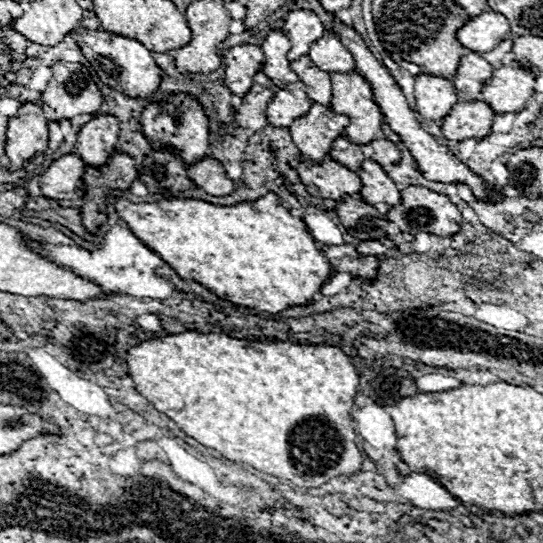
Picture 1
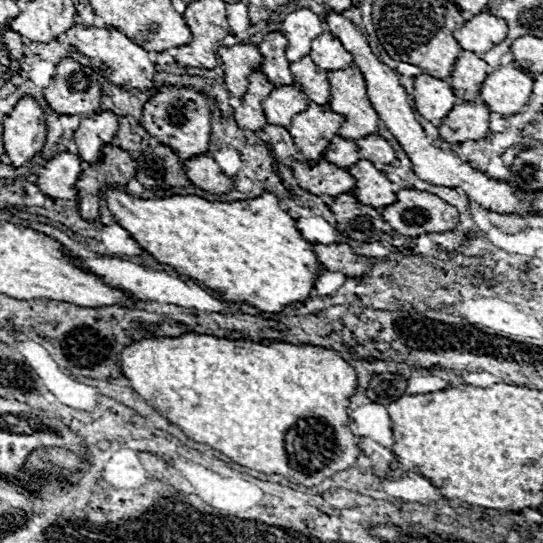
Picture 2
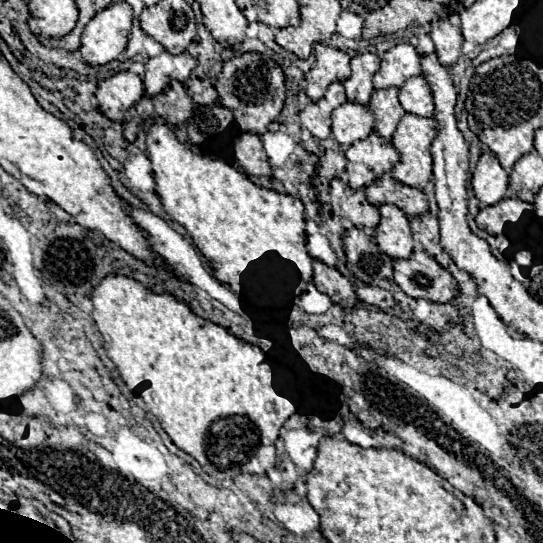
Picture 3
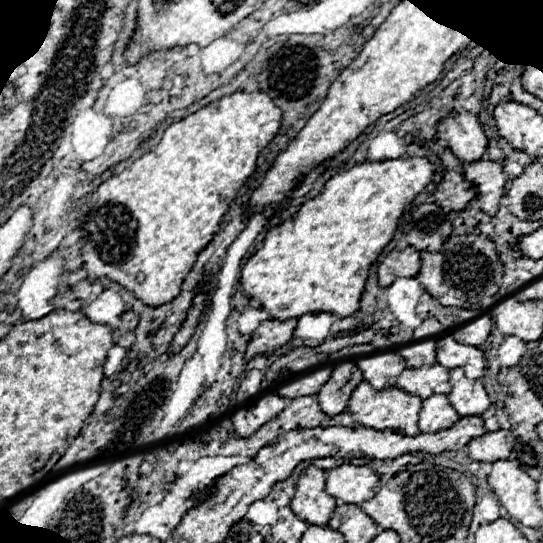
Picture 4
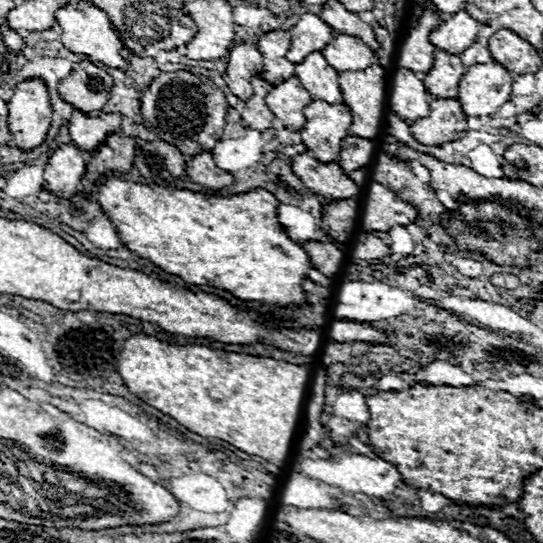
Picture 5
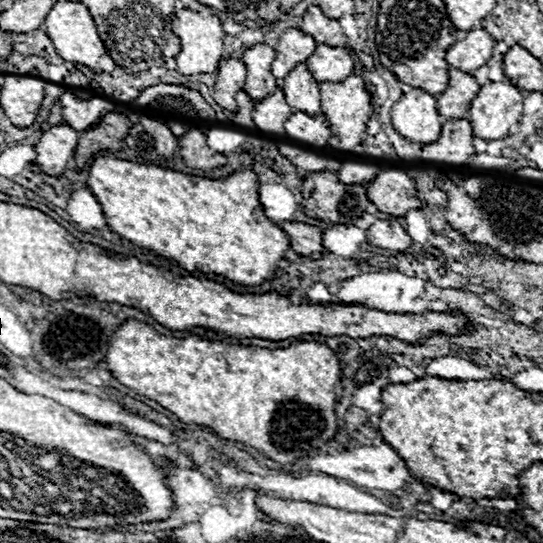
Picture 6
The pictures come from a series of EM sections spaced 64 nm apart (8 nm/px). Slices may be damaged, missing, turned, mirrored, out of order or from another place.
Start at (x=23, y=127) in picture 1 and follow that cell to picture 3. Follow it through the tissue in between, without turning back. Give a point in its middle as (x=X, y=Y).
(x=105, y=39)

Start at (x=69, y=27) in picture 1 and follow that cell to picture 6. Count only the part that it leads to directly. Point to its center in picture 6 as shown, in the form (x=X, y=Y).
(x=27, y=15)

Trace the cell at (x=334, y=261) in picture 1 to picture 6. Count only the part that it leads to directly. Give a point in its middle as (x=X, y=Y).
(x=308, y=241)

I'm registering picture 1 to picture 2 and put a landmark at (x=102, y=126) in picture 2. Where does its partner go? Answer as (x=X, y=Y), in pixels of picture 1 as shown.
(x=102, y=126)

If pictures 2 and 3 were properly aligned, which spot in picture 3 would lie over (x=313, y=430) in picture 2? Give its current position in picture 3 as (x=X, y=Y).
(x=243, y=433)

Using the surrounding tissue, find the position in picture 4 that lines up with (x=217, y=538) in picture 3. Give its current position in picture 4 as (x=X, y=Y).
(x=12, y=215)

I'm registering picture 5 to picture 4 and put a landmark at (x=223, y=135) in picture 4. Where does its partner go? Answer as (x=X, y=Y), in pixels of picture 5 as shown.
(x=177, y=384)

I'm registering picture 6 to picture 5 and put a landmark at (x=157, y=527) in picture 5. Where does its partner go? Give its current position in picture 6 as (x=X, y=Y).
(x=141, y=517)

